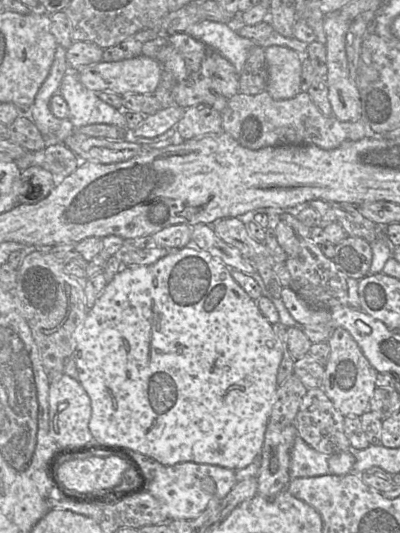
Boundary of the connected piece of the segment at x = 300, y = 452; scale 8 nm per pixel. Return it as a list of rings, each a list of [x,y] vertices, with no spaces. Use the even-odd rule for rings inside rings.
[[[296,436],[291,449],[290,478],[309,478],[330,474],[328,457],[311,448],[301,437]]]

